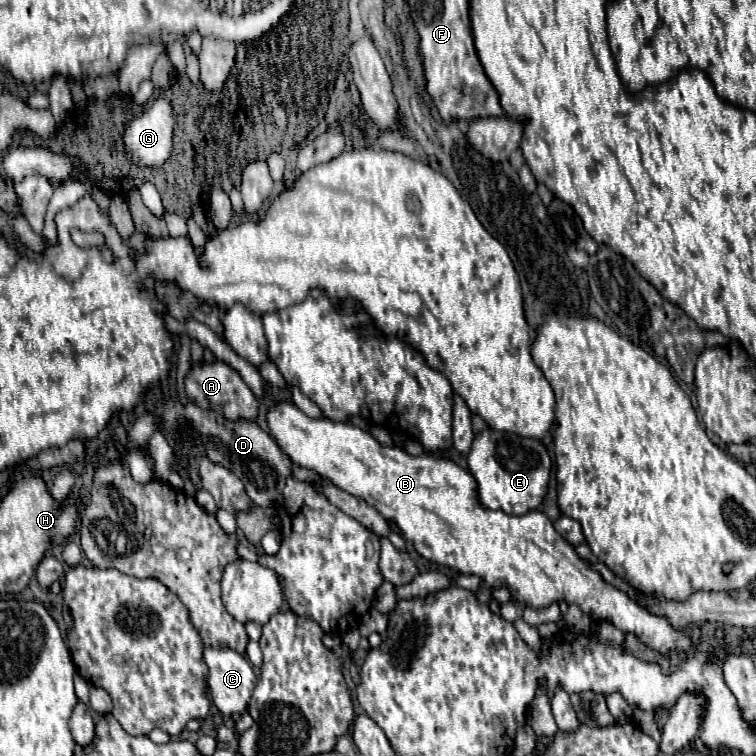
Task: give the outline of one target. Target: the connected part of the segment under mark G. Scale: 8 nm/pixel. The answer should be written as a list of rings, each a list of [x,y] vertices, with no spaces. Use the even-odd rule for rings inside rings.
[[[156,98],[154,104],[124,132],[124,150],[140,166],[160,166],[172,154],[176,118],[170,100]]]

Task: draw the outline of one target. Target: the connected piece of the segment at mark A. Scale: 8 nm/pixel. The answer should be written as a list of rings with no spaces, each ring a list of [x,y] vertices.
[[[216,360],[214,364],[194,364],[192,372],[186,376],[186,394],[188,398],[204,410],[214,410],[222,414],[226,420],[236,422],[236,420],[256,420],[258,418],[258,400],[252,394],[252,390],[244,384],[240,374],[230,368],[226,362]]]

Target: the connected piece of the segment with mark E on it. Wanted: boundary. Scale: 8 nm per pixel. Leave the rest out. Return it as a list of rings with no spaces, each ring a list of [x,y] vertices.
[[[492,428],[482,430],[474,438],[468,454],[468,466],[478,482],[480,504],[490,510],[502,510],[516,516],[536,510],[542,504],[552,470],[550,454],[540,440]]]

